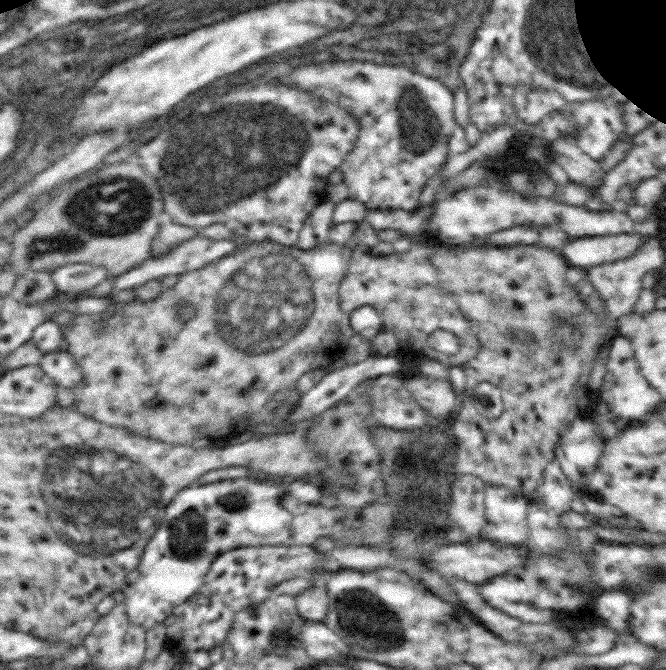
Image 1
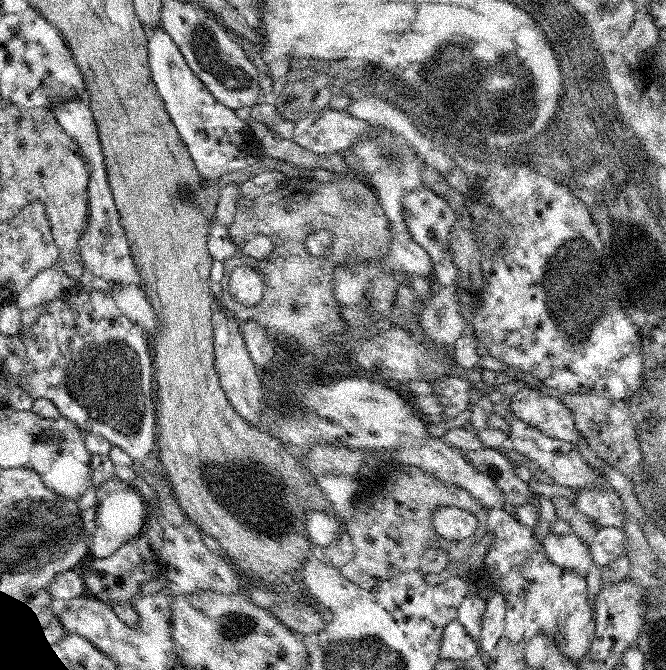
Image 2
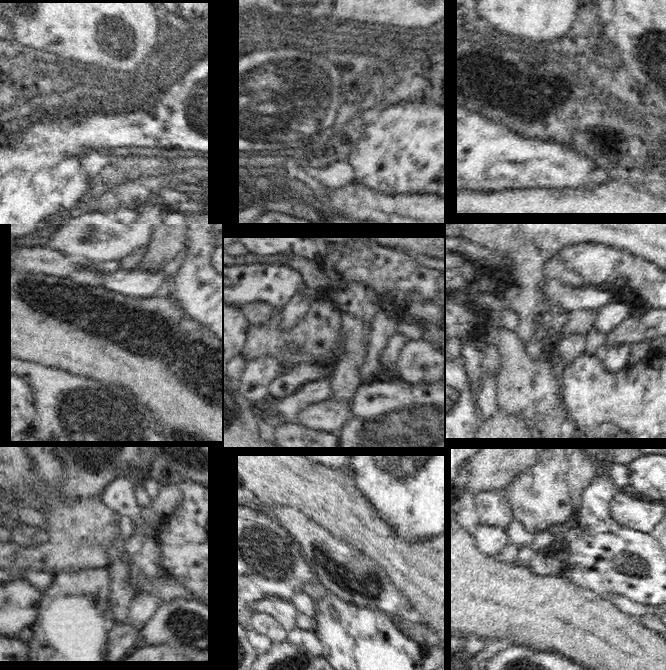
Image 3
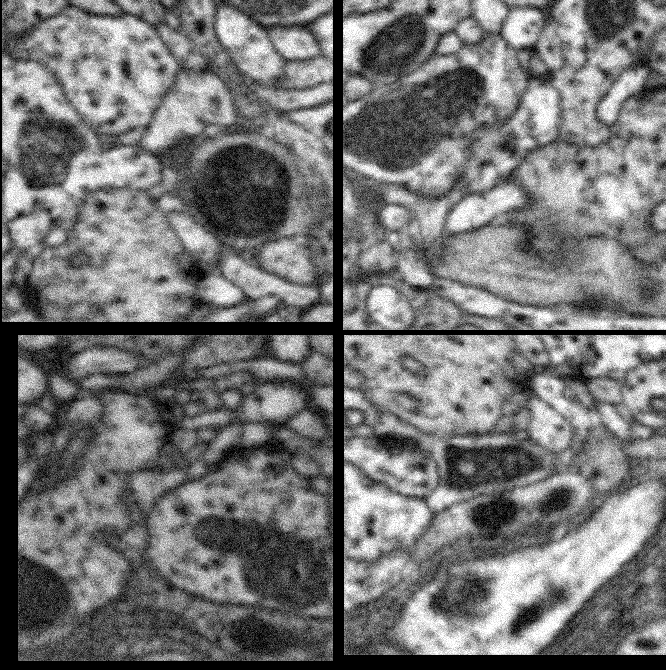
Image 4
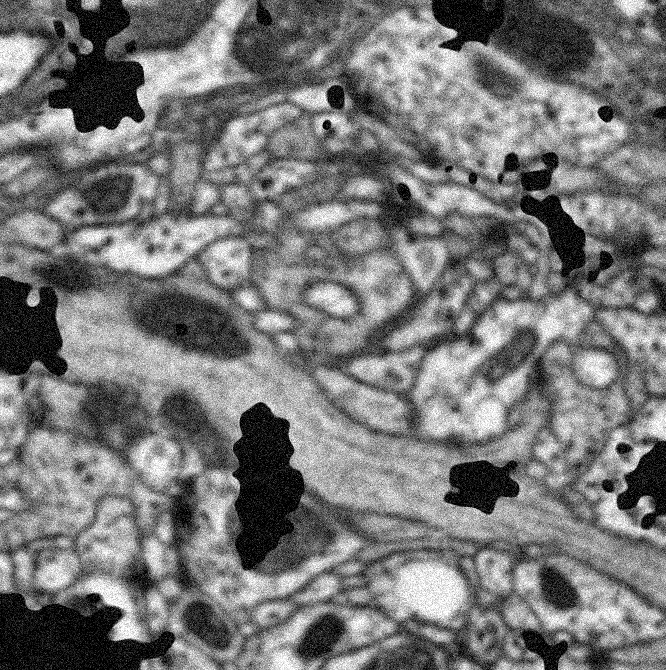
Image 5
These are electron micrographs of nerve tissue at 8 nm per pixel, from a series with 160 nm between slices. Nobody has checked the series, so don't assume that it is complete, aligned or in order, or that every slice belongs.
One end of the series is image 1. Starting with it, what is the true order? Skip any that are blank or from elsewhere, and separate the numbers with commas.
1, 4, 2, 5, 3

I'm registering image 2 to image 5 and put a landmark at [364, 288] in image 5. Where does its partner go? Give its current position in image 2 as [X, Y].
[298, 281]

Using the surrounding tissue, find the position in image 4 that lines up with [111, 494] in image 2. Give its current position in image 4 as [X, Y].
[289, 65]

